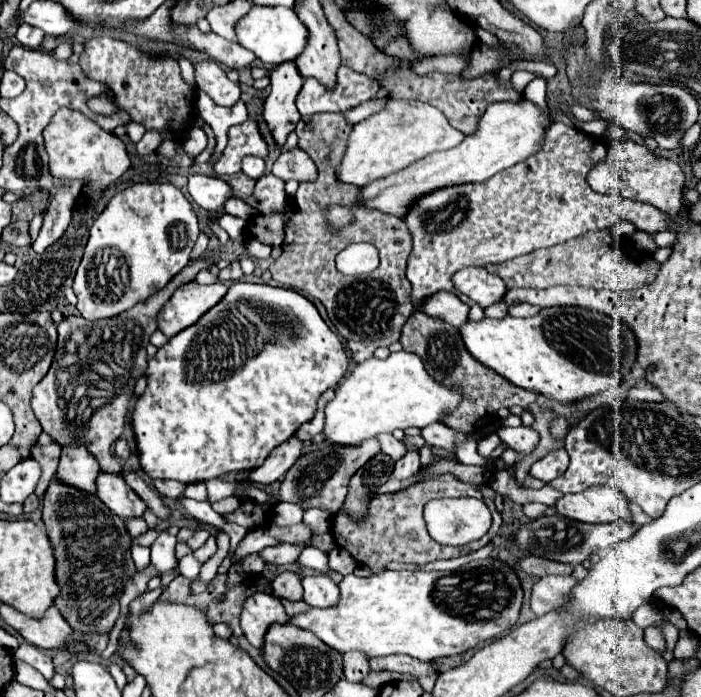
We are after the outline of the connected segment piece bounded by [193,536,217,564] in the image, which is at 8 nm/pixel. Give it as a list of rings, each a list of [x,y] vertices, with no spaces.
[[[209,536],[209,540],[207,540],[201,548],[197,548],[197,550],[193,552],[193,556],[203,564],[203,562],[207,562],[215,552],[217,552],[217,540],[215,540],[213,536]]]

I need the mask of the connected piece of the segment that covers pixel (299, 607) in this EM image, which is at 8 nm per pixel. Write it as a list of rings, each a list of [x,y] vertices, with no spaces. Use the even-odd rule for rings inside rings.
[[[279,598],[281,600],[281,604],[285,606],[285,612],[287,612],[287,616],[293,616],[293,614],[299,614],[299,612],[305,612],[305,610],[309,610],[309,606],[301,600],[301,602],[287,602],[287,598]]]

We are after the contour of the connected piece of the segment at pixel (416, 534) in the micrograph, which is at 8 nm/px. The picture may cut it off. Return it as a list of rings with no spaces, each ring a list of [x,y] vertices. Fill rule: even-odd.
[[[451,472],[447,474],[439,474],[433,476],[429,480],[421,480],[401,492],[395,494],[383,494],[377,496],[375,500],[371,500],[367,516],[363,520],[353,520],[351,516],[347,516],[343,510],[339,510],[333,516],[331,522],[331,532],[335,538],[335,544],[343,550],[347,550],[359,564],[365,564],[371,568],[371,572],[381,572],[385,570],[385,566],[389,562],[415,562],[415,564],[427,564],[433,560],[443,560],[443,558],[455,558],[461,554],[469,554],[475,552],[479,548],[483,548],[485,544],[489,544],[493,540],[493,536],[499,532],[501,526],[501,514],[495,506],[493,500],[485,500],[485,504],[489,506],[489,510],[493,512],[493,526],[489,528],[489,532],[481,538],[475,540],[471,544],[465,546],[443,546],[435,540],[431,540],[425,520],[423,520],[423,506],[433,500],[433,498],[443,498],[443,496],[473,496],[473,498],[483,498],[481,490],[475,484],[469,482],[461,482],[459,478],[455,478]]]

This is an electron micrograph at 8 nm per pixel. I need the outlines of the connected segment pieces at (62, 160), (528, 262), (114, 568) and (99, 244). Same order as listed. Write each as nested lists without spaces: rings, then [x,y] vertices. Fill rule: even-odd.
[[[61,108],[47,128],[43,130],[45,150],[49,154],[49,172],[53,178],[83,180],[81,202],[73,208],[73,222],[83,220],[85,208],[97,204],[103,198],[107,186],[119,180],[129,170],[129,156],[125,142],[111,132],[103,132],[93,120],[85,118],[81,112],[71,108]]]
[[[609,228],[587,232],[575,240],[569,240],[559,246],[539,248],[527,256],[515,260],[505,260],[503,264],[487,264],[491,274],[497,274],[507,288],[551,288],[557,284],[585,286],[585,288],[609,288],[609,290],[633,290],[645,284],[651,284],[659,274],[661,264],[641,266],[635,258],[623,254],[615,248],[615,240]]]
[[[51,480],[43,502],[43,524],[55,552],[55,580],[61,588],[55,608],[77,632],[111,632],[119,616],[119,598],[125,582],[137,574],[131,560],[131,536],[125,522],[89,492],[79,492],[69,484]]]
[[[133,184],[117,192],[89,230],[89,242],[73,282],[77,310],[85,320],[103,320],[133,308],[137,302],[147,300],[165,288],[165,284],[189,264],[189,254],[199,234],[199,218],[193,206],[173,184]]]

